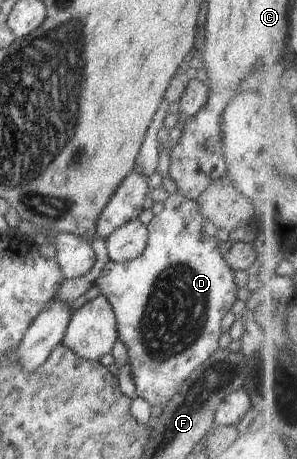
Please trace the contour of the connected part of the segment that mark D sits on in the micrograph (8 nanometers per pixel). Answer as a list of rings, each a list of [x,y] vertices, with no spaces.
[[[178,191],[163,203],[162,213],[155,215],[147,225],[148,243],[142,255],[124,263],[108,261],[100,277],[94,281],[94,286],[110,303],[117,318],[119,341],[124,343],[129,355],[137,397],[142,397],[151,407],[160,407],[162,411],[192,371],[218,351],[218,339],[222,333],[220,323],[228,311],[240,305],[243,295],[234,283],[234,271],[220,255],[219,240],[213,241],[202,231],[205,217],[198,202]]]

